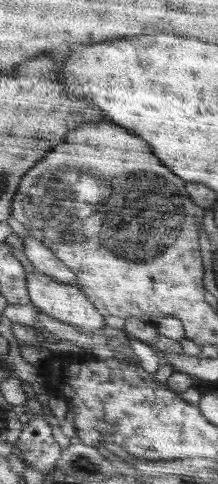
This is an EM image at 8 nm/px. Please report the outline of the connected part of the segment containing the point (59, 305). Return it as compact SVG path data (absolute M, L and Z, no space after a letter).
M36 270L28 274L29 292L33 303L41 312L47 313L56 319L81 327L88 335L92 336L106 325L106 316L97 308L96 304L82 287L57 280L46 272Z

